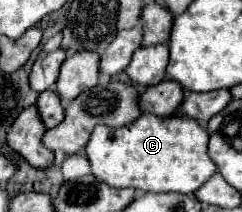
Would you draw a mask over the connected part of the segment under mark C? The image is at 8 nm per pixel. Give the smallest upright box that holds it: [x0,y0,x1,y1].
[85,114,217,194]

